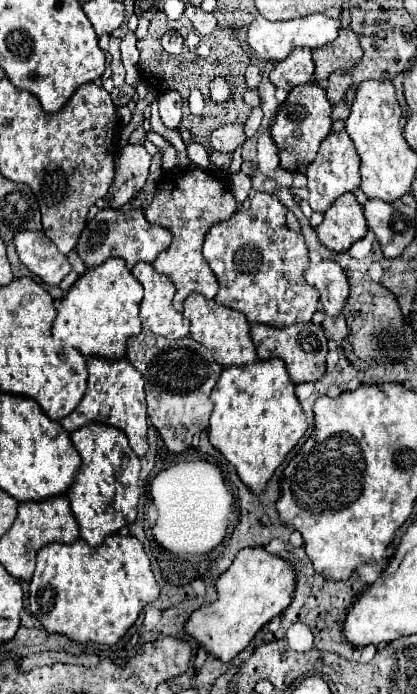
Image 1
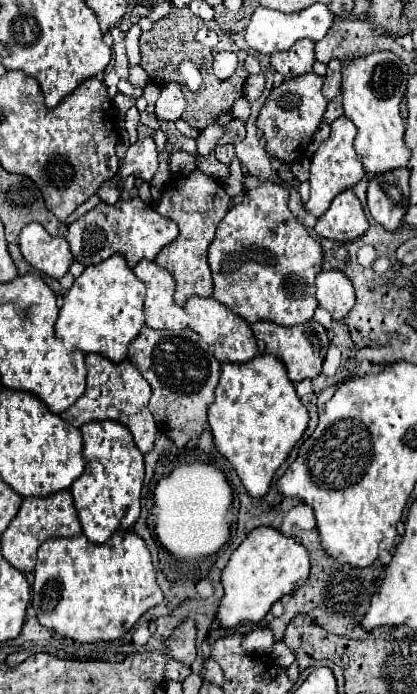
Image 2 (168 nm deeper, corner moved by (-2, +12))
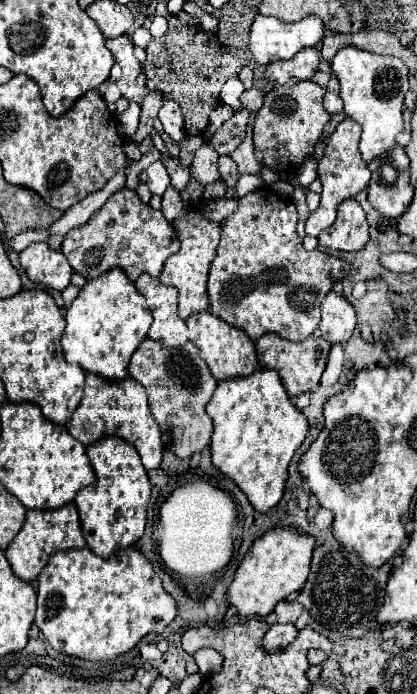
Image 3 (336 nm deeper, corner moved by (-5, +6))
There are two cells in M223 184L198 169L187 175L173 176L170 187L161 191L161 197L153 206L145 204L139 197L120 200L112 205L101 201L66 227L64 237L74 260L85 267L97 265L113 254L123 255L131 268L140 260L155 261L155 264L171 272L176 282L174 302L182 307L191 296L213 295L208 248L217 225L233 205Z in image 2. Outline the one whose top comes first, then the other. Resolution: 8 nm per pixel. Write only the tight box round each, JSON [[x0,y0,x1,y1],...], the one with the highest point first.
[[153,169,233,307],[64,197,178,268]]

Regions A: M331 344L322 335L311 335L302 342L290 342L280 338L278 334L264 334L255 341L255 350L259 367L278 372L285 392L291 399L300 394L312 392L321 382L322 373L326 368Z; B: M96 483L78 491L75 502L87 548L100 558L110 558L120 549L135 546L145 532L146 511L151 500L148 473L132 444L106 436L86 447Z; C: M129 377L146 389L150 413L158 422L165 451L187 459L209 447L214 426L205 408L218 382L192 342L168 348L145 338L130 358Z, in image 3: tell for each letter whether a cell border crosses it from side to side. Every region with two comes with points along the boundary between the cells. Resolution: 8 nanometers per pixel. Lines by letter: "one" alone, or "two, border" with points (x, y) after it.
A: one
B: one
C: one

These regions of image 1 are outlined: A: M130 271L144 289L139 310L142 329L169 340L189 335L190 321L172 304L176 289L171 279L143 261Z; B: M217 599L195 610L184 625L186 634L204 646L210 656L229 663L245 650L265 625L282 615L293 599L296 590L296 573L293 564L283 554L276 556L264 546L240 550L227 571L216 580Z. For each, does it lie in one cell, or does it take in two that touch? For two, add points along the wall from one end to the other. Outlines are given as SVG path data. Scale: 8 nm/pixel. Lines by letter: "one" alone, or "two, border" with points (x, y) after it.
A: one
B: one

